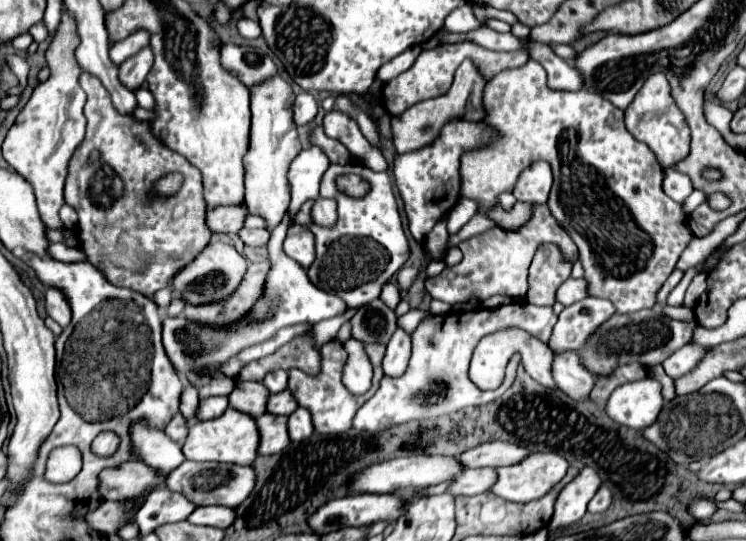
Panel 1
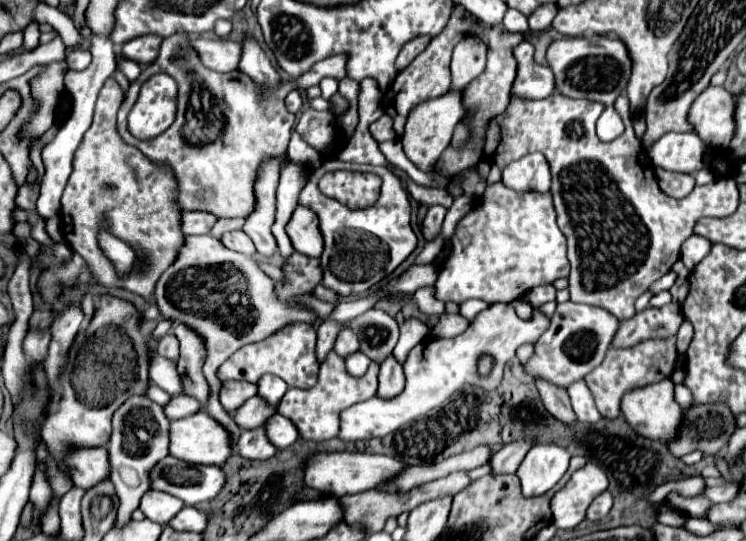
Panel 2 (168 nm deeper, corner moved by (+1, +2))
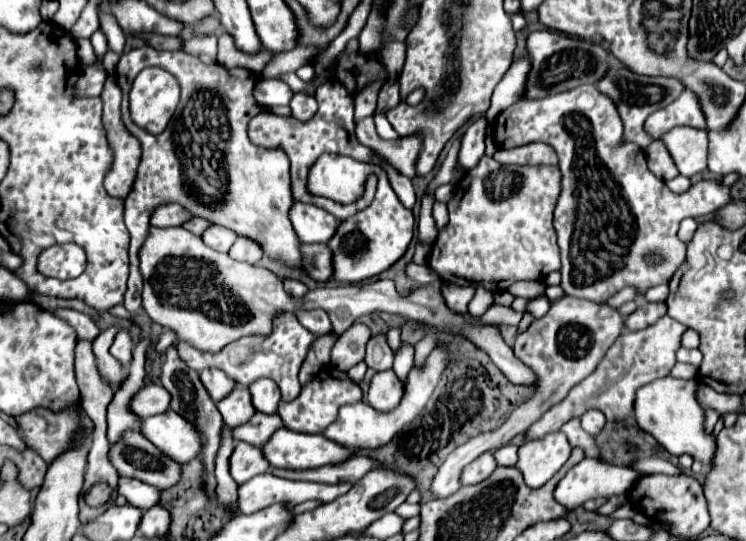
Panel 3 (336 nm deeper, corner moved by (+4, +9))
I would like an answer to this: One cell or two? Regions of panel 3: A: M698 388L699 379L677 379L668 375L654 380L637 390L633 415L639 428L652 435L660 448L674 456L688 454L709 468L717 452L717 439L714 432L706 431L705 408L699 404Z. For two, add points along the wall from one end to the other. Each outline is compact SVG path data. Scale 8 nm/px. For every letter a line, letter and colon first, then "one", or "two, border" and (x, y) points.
A: one

